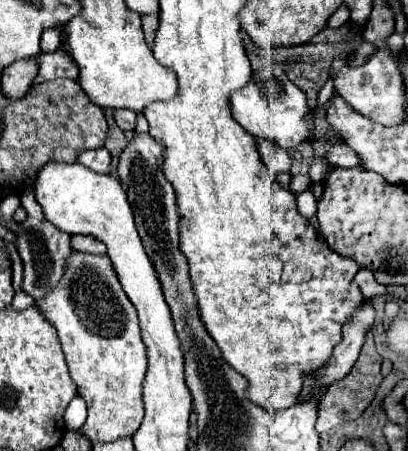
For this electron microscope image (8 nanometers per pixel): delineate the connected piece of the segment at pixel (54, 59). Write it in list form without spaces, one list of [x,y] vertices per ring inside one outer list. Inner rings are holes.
[[[55,50],[55,52],[41,52],[37,56],[39,60],[39,74],[35,78],[35,84],[55,80],[55,78],[77,78],[77,66],[71,60],[65,50]]]

